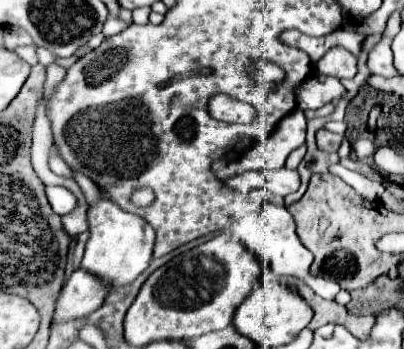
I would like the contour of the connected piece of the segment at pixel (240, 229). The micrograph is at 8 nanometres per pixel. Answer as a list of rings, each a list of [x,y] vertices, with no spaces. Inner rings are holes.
[[[276,203],[262,205],[258,211],[246,215],[238,223],[234,223],[230,227],[230,235],[234,235],[236,239],[240,239],[256,255],[264,257],[270,263],[274,275],[284,275],[284,277],[301,279],[314,293],[328,300],[335,299],[337,293],[341,290],[339,283],[333,278],[316,278],[310,275],[310,265],[314,261],[314,255],[300,243],[300,239],[296,235],[294,219],[286,211],[284,205],[276,205]]]

